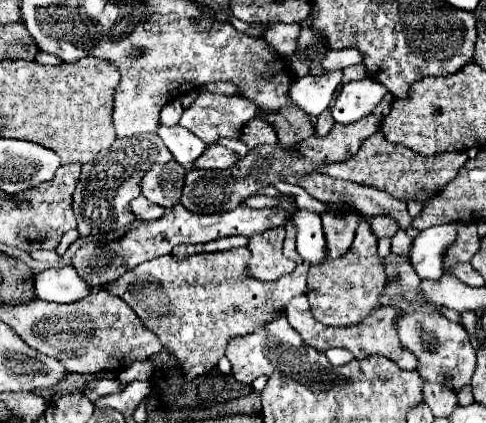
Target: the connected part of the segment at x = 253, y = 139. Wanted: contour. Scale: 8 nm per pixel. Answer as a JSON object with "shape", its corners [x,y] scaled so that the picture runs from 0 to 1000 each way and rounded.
{"shape":[[[525,277],[521,286],[512,286],[512,296],[504,296],[504,343],[512,352],[533,343],[566,343],[566,338],[570,338],[570,314],[558,291]]]}

